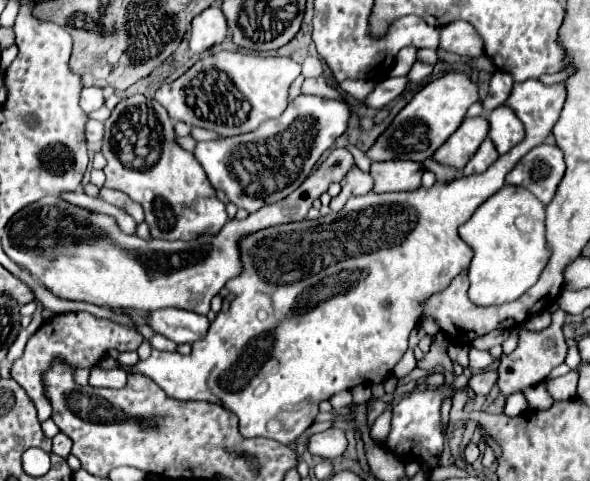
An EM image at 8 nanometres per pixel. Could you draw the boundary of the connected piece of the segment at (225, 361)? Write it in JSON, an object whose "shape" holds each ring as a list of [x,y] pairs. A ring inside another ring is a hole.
{"shape":[[[528,79],[524,83],[514,83],[510,97],[506,99],[506,105],[512,107],[518,115],[518,119],[524,123],[526,129],[526,137],[522,139],[522,143],[518,143],[516,147],[512,147],[506,155],[500,155],[484,173],[478,175],[460,175],[452,181],[436,181],[430,189],[426,187],[418,187],[414,191],[398,191],[398,193],[366,193],[364,197],[350,197],[344,205],[344,209],[340,213],[328,213],[326,217],[318,217],[314,221],[298,221],[298,223],[284,223],[284,225],[274,225],[270,229],[260,229],[256,233],[250,233],[248,237],[240,239],[240,261],[242,261],[242,271],[236,279],[228,281],[224,287],[234,293],[234,301],[230,303],[230,309],[226,313],[220,313],[212,325],[208,335],[202,341],[196,341],[192,345],[192,353],[188,357],[182,357],[180,353],[168,353],[168,351],[152,351],[152,355],[146,361],[138,361],[136,365],[122,366],[118,361],[110,356],[104,357],[97,366],[103,369],[112,369],[120,366],[128,373],[144,373],[148,375],[152,381],[156,381],[156,385],[162,387],[162,391],[178,401],[210,401],[210,403],[218,403],[224,409],[232,411],[238,421],[240,421],[240,433],[244,437],[266,437],[266,439],[274,439],[282,445],[290,445],[298,435],[304,433],[306,427],[310,427],[314,423],[314,417],[318,415],[318,403],[324,399],[330,399],[334,393],[344,391],[344,389],[352,389],[356,385],[374,385],[374,383],[382,383],[390,371],[394,369],[394,365],[400,361],[400,357],[406,353],[408,349],[408,335],[412,331],[412,327],[418,325],[420,319],[420,305],[424,299],[428,299],[432,293],[438,293],[444,289],[444,285],[448,285],[452,281],[452,277],[456,277],[462,269],[466,269],[470,265],[472,259],[472,249],[468,249],[468,245],[464,245],[464,241],[460,241],[458,235],[458,227],[462,223],[466,223],[472,213],[490,197],[494,195],[498,189],[502,189],[504,185],[504,177],[514,169],[514,165],[536,145],[544,143],[544,139],[550,135],[552,127],[558,121],[558,115],[562,111],[562,105],[566,101],[566,87],[564,83],[554,83],[554,85],[544,85],[538,79]],[[270,363],[278,363],[278,369],[274,373],[264,373],[262,369]],[[206,387],[212,391],[212,395],[206,395]]]}

